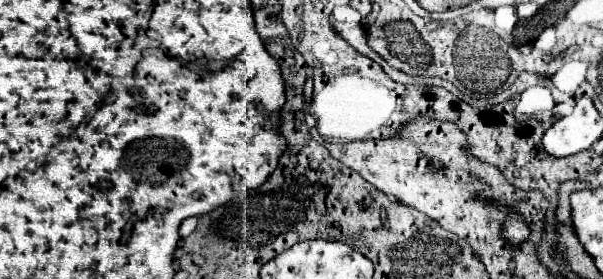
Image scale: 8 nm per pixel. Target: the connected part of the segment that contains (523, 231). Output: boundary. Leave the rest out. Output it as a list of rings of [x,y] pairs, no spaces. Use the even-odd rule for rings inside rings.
[[[511,215],[503,227],[503,235],[505,239],[509,239],[511,243],[521,243],[523,239],[529,237],[529,227],[527,223],[523,221],[523,217],[517,217],[517,215]]]

